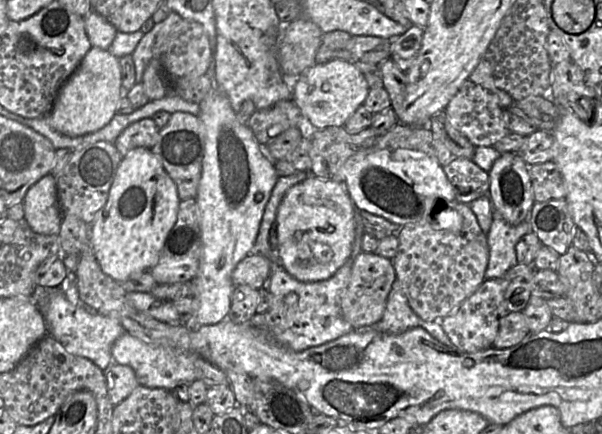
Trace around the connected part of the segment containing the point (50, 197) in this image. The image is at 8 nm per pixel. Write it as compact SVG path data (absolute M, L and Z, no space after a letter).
M50 173L33 184L22 201L24 219L30 228L42 235L58 235L61 220L56 177Z

